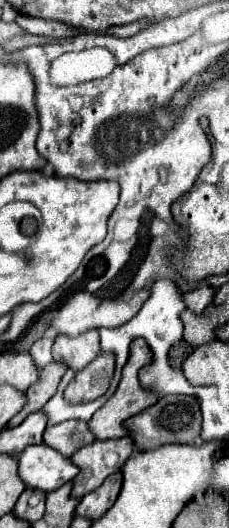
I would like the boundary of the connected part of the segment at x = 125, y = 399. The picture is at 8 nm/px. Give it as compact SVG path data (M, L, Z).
M135 339L135 341L131 343L131 347L129 347L129 359L127 359L127 363L125 363L125 367L123 367L123 371L121 371L121 381L119 381L119 387L117 387L115 395L113 395L99 411L95 411L95 415L93 415L91 421L89 421L89 429L91 429L91 433L95 435L95 439L107 441L107 439L125 437L127 431L125 431L125 427L123 427L123 421L129 419L129 417L133 417L133 415L137 415L137 413L141 413L143 409L151 407L151 405L159 399L155 393L143 391L143 389L139 387L139 379L137 379L137 371L139 371L145 363L149 363L149 359L151 359L151 351L147 351L147 349L149 349L149 347L147 347L147 343L145 343L143 339Z

